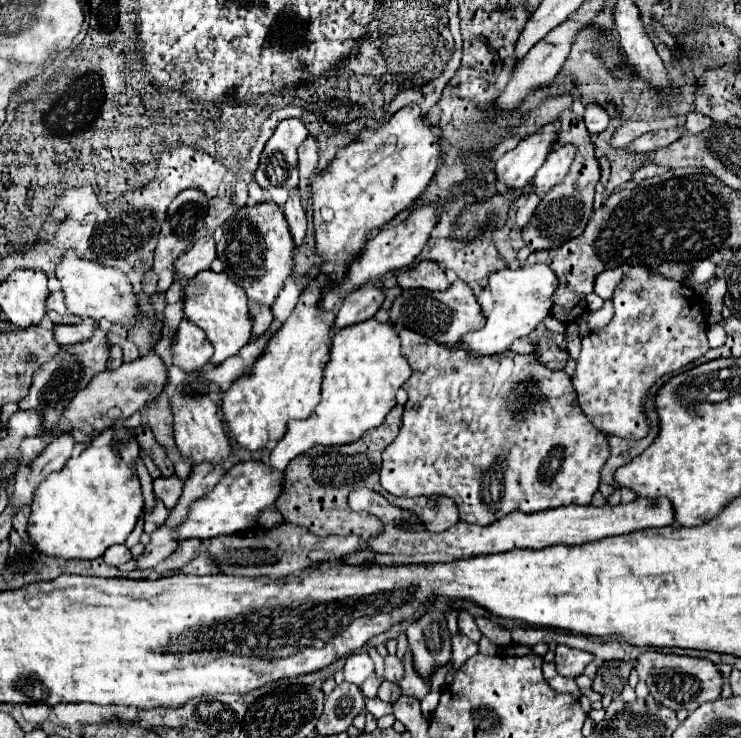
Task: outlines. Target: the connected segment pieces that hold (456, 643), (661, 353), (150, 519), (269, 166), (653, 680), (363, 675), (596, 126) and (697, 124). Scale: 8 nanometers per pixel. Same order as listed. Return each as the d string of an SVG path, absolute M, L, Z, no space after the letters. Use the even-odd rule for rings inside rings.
M458 634L452 638L452 670L446 674L446 682L452 682L452 674L456 672L456 668L460 668L464 664L462 656L474 656L478 650L478 644L470 642L466 636Z
M636 266L614 290L614 308L616 314L608 326L582 338L572 384L584 414L598 430L640 440L648 432L646 416L642 414L646 390L664 374L684 368L710 348L702 298L682 282L652 276L648 268Z
M158 500L158 504L156 504L156 510L154 512L146 512L144 514L144 532L146 534L152 534L152 532L156 532L164 522L166 522L166 518L168 518L168 510L162 506L162 502Z
M290 118L290 120L282 120L274 132L274 136L268 140L258 170L256 170L256 182L262 190L266 190L270 194L270 200L276 202L278 206L282 206L288 198L288 192L292 188L298 186L298 166L296 166L296 150L300 146L300 142L304 142L304 138L308 136L308 130L304 126L304 122Z
M656 650L640 654L634 670L638 672L638 678L646 682L646 686L650 688L652 698L656 698L660 704L672 710L686 710L686 712L694 712L698 706L702 706L708 700L718 700L724 682L722 674L710 660L662 654Z
M356 652L346 658L346 666L342 672L344 672L346 682L362 686L364 680L374 672L374 662L368 656L368 652Z
M590 104L590 106L586 106L584 124L586 124L586 128L588 128L590 134L602 132L608 126L608 120L610 120L610 116L606 114L606 108L602 104Z
M690 112L690 114L686 116L686 130L688 130L690 134L702 134L710 124L712 124L712 120L710 120L708 116L704 116L704 114Z

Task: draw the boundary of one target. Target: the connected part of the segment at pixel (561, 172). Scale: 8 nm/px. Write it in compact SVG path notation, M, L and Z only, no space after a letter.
M568 144L568 146L554 148L554 150L548 154L544 166L536 172L536 176L534 176L532 184L530 184L532 192L544 196L544 194L548 194L554 186L558 186L560 182L564 182L564 176L566 176L566 172L570 170L574 152L576 152L576 148L570 146L570 144Z

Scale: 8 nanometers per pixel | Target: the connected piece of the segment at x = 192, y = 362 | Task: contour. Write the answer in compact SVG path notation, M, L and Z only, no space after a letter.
M182 320L174 340L174 364L186 374L200 372L208 366L208 340L204 332L188 320Z

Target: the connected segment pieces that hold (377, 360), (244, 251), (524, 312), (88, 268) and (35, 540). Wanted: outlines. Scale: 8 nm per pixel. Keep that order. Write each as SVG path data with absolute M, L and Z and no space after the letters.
M374 318L342 328L332 338L330 360L324 366L322 398L306 420L288 424L284 438L270 452L270 466L284 470L292 458L316 444L348 444L356 442L366 430L380 426L386 414L396 406L396 390L408 380L410 366L400 352L400 338L390 324Z
M272 202L258 204L254 208L240 208L230 220L224 222L216 236L218 258L224 264L224 272L230 280L244 286L250 302L260 302L272 306L284 288L286 280L292 276L292 236L286 218L278 206Z
M544 264L522 266L516 270L506 268L490 274L488 284L476 296L486 322L478 332L464 334L460 346L466 348L470 354L498 354L510 350L516 338L528 336L550 314L552 294L556 286L558 286L556 274Z
M68 250L62 262L56 268L56 278L62 282L62 290L66 296L66 308L70 314L80 318L90 318L94 322L110 322L110 324L128 324L136 326L142 320L142 310L138 306L138 298L128 282L128 278L108 266L100 266L98 262L82 260L72 250Z
M90 446L80 456L70 458L62 472L50 474L38 486L38 490L34 492L34 500L30 504L32 514L28 520L28 538L34 544L34 548L44 556L64 560L94 560L104 554L102 560L108 562L108 566L120 566L132 558L130 550L124 545L124 540L132 532L142 508L144 500L136 470L122 462L122 458L114 456L114 450L110 446Z

